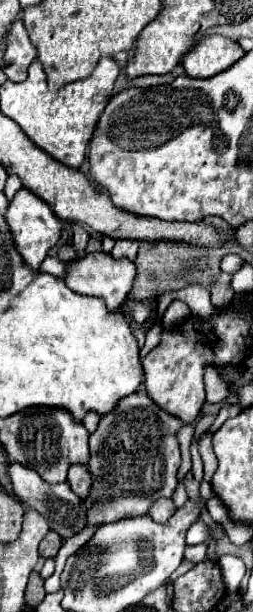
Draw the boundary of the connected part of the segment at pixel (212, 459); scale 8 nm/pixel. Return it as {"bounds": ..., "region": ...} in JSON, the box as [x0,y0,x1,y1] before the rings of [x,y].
{"bounds":[200,432,216,482],"region":[[[204,432],[200,436],[200,456],[204,460],[204,480],[210,482],[212,474],[216,472],[216,456],[212,452],[212,434]]]}

